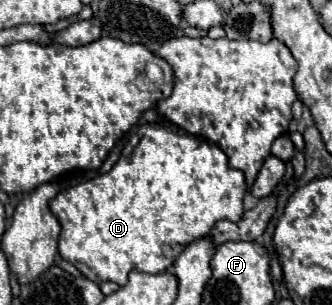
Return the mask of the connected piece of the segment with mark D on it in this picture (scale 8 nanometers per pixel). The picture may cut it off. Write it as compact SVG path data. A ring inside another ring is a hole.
M168 122L141 125L126 142L120 160L108 174L58 192L50 210L60 220L62 232L58 252L74 264L88 280L126 284L132 270L160 274L166 272L188 244L208 236L218 220L238 222L244 214L242 198L246 194L244 174L228 166L226 154L208 138L192 136Z

